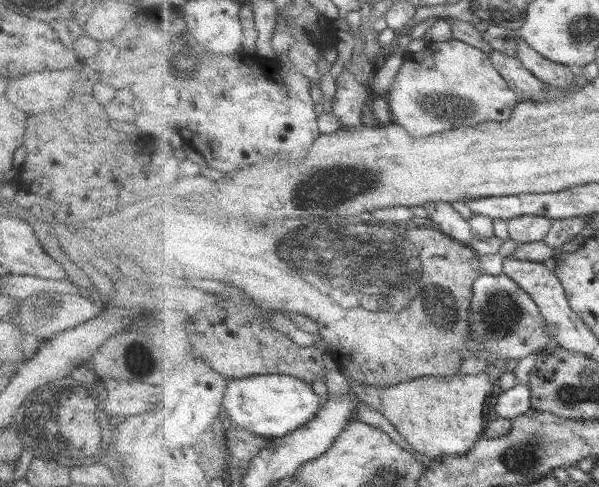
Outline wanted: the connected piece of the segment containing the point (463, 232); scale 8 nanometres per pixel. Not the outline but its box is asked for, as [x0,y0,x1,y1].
[424,201,475,244]

